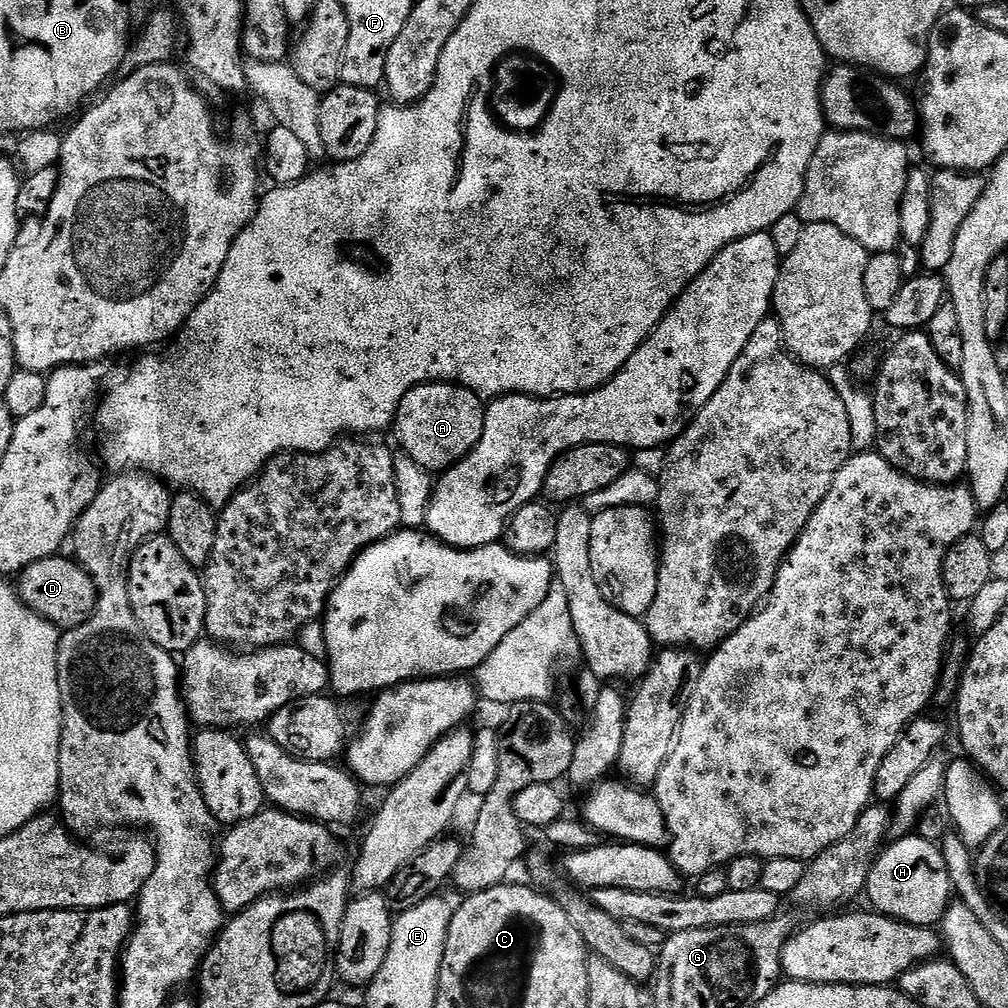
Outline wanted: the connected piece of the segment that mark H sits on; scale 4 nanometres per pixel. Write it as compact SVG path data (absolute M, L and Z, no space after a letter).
M915 834L892 840L876 857L866 896L872 899L871 907L875 911L894 920L903 920L905 924L916 924L920 928L939 925L954 896L943 851Z

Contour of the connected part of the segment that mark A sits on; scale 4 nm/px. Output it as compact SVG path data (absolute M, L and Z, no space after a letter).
M429 382L411 388L396 411L394 433L400 439L403 455L433 474L443 473L470 455L482 438L486 404L462 384Z

